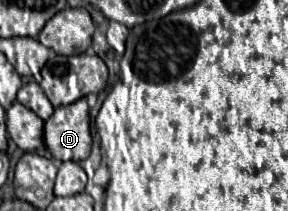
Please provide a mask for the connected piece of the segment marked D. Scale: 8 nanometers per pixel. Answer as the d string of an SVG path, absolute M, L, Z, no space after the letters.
M85 97L57 107L45 121L45 147L59 161L83 161L91 153L89 105Z

